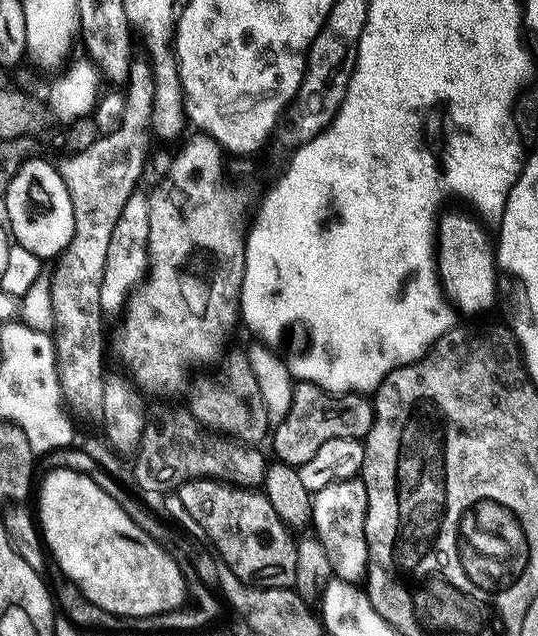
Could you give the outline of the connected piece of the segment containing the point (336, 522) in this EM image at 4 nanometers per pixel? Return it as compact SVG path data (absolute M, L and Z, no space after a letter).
M357 478L327 484L327 488L313 494L312 533L323 544L334 575L344 582L360 583L369 569L369 549L365 539L366 516L367 488Z

